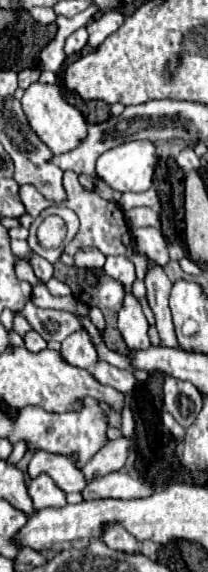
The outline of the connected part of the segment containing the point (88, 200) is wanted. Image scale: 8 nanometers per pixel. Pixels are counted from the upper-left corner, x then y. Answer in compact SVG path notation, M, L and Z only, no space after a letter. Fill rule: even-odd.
M67 171L67 173L65 173L63 185L65 185L65 191L67 191L67 199L65 199L63 203L59 203L59 205L73 209L73 211L77 213L79 221L81 221L81 227L79 227L75 239L65 247L65 253L73 255L77 249L83 249L83 247L97 247L103 255L125 255L125 257L129 257L129 259L135 263L137 277L143 279L143 277L145 277L145 271L147 271L147 261L145 261L143 257L135 255L135 251L133 251L133 241L131 241L131 233L129 233L129 227L127 227L123 209L121 209L117 203L105 201L105 199L101 199L97 193L87 191L87 189L79 183L79 177L77 177L73 171Z

